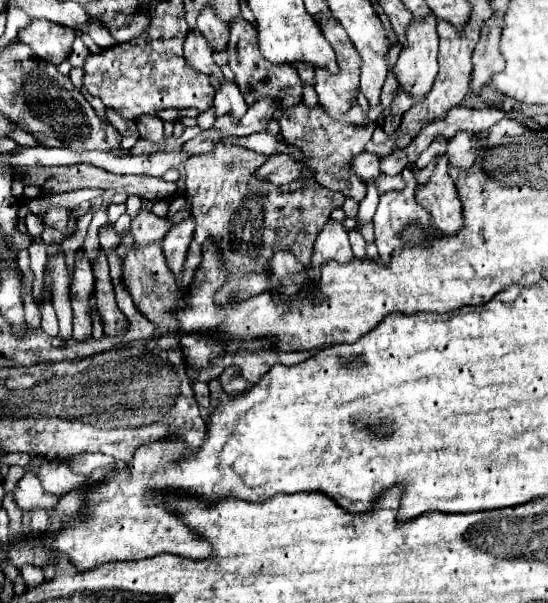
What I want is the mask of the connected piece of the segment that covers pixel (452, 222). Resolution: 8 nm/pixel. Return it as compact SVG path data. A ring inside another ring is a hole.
M437 156L433 176L425 186L417 188L417 202L429 210L433 224L441 236L453 236L463 228L463 206L447 172L447 156Z

